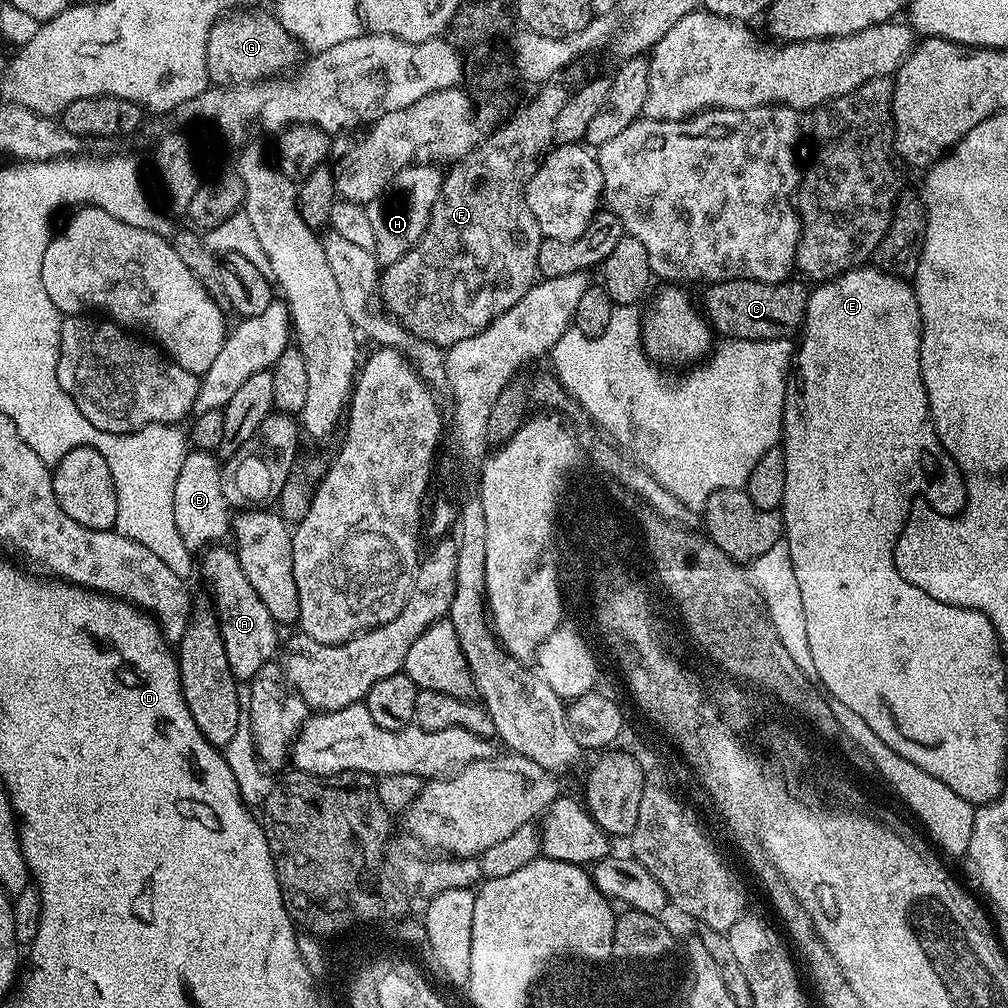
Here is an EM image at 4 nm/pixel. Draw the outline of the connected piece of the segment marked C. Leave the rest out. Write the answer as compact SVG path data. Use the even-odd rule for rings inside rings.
M717 280L704 292L702 312L711 331L733 340L776 340L792 338L801 331L809 289L800 284L763 284L757 280Z

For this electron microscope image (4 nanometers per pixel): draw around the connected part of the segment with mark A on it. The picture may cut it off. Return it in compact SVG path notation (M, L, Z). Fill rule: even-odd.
M209 546L203 549L198 560L198 572L204 575L204 580L212 591L210 604L220 623L222 642L226 646L226 662L230 662L230 670L236 675L237 681L247 682L254 678L254 674L258 674L258 670L262 670L262 666L270 663L275 652L277 655L278 625L274 618L270 618L270 610L266 610L262 598L258 598L258 593L254 591L254 586L250 586L246 574L242 574L242 566L235 551L231 547L224 547Z

